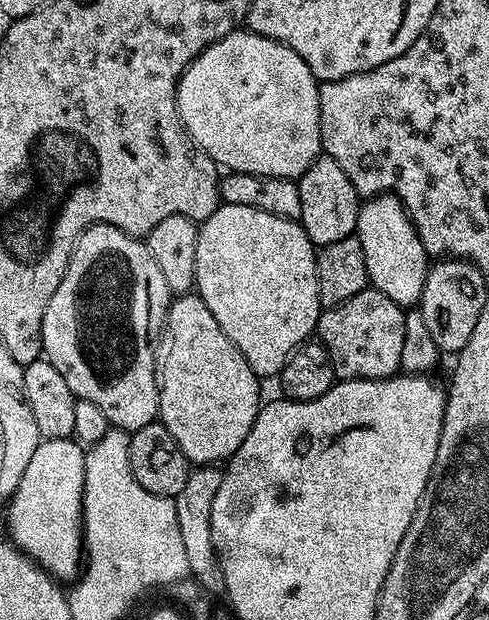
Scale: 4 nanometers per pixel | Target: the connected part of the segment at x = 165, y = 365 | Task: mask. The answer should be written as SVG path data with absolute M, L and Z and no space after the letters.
M187 292L173 297L171 301L169 301L167 311L163 315L162 321L164 321L164 331L161 332L160 338L158 334L158 341L154 346L156 361L158 363L158 389L160 391L159 421L169 430L169 436L176 442L177 448L184 453L189 463L223 463L225 460L231 458L234 452L238 452L242 440L246 440L246 436L250 436L250 428L254 424L254 420L258 416L262 405L262 399L260 399L261 379L252 371L250 364L246 364L246 356L242 356L242 352L238 352L238 348L234 348L230 336L226 336L226 332L222 332L222 328L218 328L218 320L214 320L214 312L210 312L210 308L206 308L206 304L201 300L199 293Z

